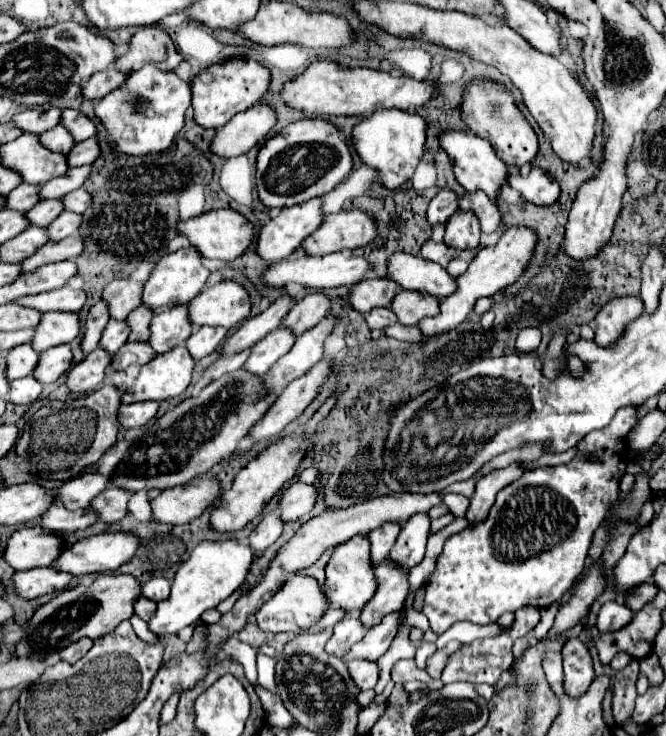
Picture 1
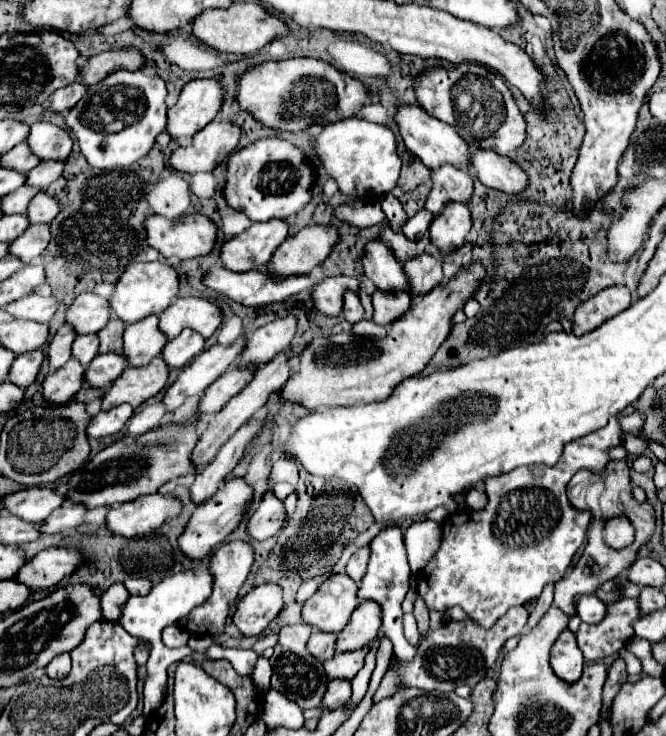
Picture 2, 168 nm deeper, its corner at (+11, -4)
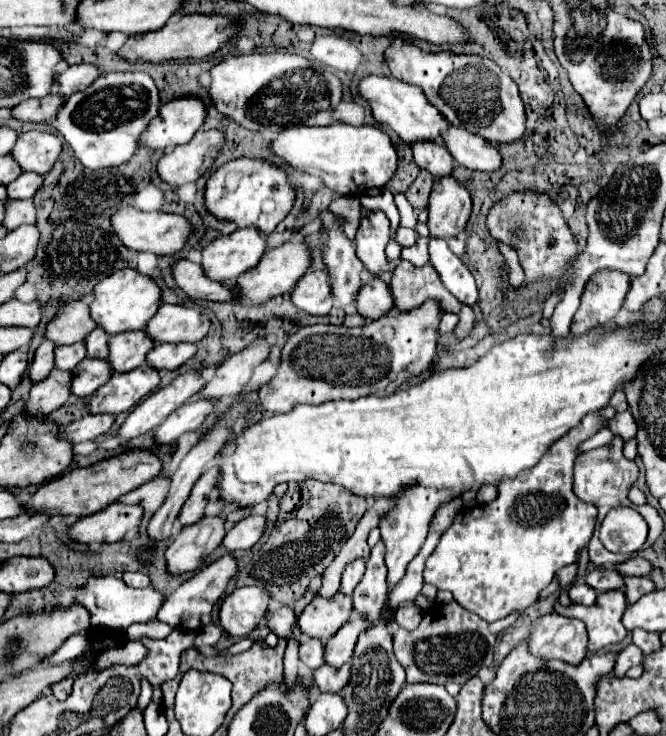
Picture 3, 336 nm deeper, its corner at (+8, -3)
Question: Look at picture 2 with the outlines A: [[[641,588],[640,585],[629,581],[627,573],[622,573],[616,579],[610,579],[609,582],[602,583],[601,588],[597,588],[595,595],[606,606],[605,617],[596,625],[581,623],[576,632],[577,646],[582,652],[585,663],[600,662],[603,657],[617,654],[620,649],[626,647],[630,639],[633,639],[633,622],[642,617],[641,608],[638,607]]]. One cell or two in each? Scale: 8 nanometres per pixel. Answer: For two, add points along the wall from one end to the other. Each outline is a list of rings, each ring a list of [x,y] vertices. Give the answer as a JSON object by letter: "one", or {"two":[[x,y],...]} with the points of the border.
{"A":{"two":[[637,598],[620,598],[606,606]]}}

